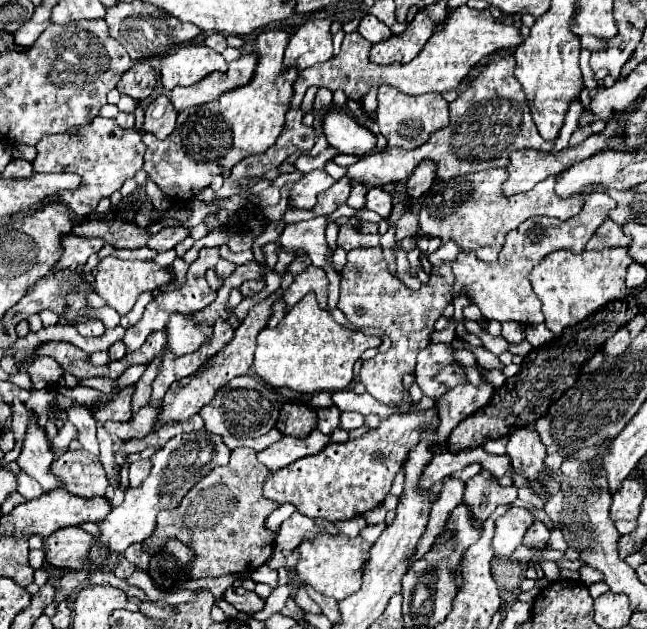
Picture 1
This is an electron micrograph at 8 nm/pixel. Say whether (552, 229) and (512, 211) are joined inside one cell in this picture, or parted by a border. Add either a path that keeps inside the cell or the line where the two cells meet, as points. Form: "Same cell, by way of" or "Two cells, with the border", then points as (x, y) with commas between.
Two cells, with the border (502, 250), (506, 236), (512, 230), (518, 228), (522, 222), (536, 216), (547, 216), (551, 219), (563, 221), (569, 220), (582, 209), (583, 204)

